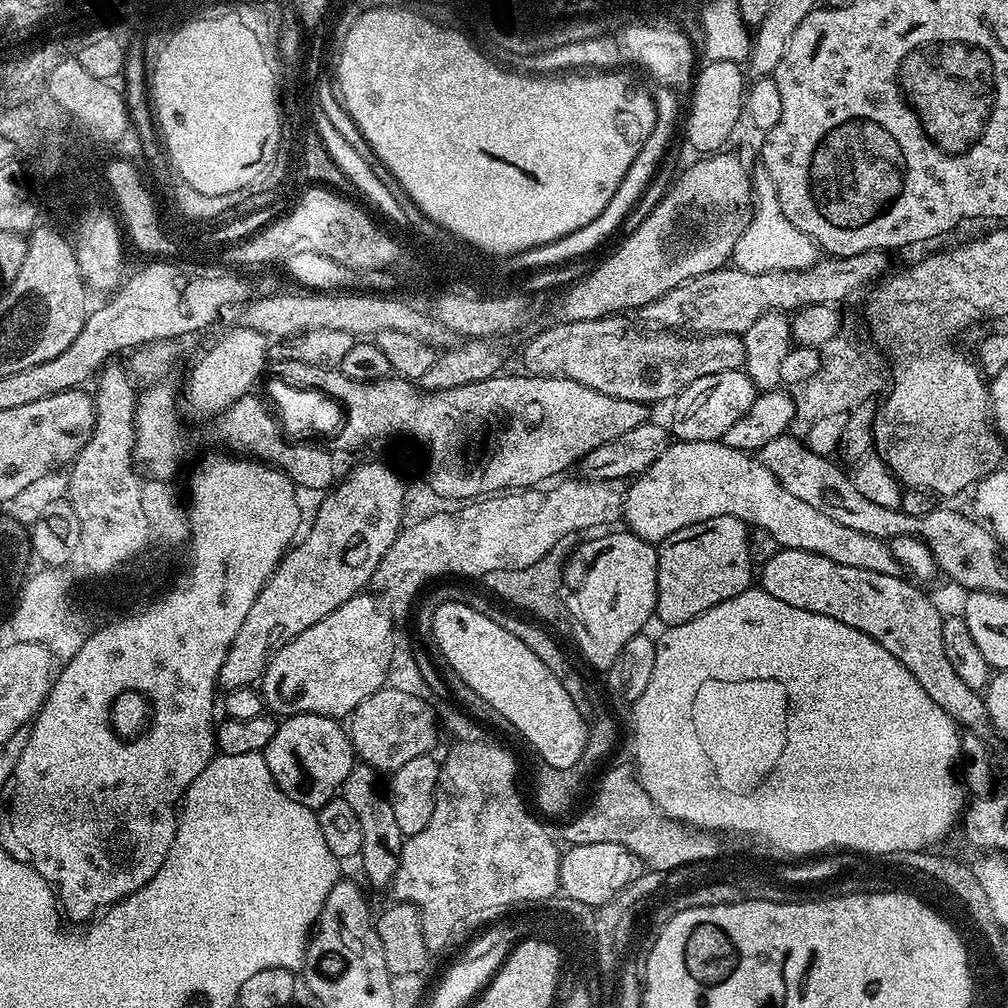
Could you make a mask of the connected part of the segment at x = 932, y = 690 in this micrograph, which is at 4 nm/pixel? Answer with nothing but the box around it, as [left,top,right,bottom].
[758,548,990,734]

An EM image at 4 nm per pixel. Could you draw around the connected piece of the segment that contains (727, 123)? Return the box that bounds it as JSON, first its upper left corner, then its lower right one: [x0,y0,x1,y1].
[686,60,746,154]

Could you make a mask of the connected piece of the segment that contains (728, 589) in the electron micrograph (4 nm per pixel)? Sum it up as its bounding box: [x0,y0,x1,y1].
[655,516,754,626]

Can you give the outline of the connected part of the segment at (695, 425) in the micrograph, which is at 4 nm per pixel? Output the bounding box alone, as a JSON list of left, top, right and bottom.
[670,368,758,442]

